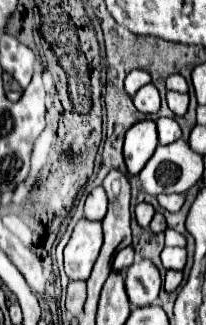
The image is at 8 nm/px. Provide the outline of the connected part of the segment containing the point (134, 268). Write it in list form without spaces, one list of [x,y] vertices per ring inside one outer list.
[[[138,260],[126,270],[124,288],[132,308],[150,306],[156,302],[162,280],[158,268],[150,260]]]

